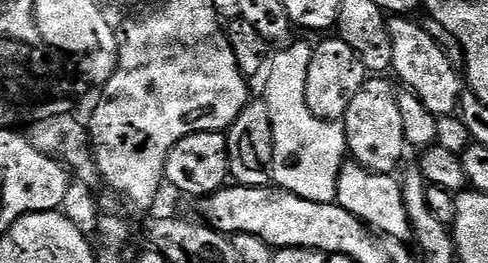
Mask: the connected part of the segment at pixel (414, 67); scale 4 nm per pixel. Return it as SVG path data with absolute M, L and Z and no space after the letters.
M394 18L389 21L390 38L392 40L392 72L398 75L397 83L403 89L412 94L416 94L416 98L420 98L420 102L424 102L424 106L433 116L452 116L459 111L458 99L462 96L462 88L464 92L464 80L454 69L452 61L446 57L446 52L440 45L434 41L434 36L430 32L425 32L418 24L413 24L410 18Z

